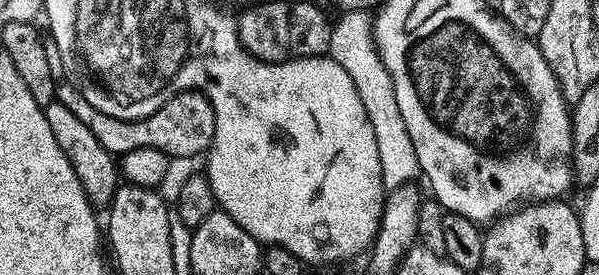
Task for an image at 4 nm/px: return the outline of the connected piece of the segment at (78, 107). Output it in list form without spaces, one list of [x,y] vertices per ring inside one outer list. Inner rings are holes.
[[[189,90],[170,98],[166,106],[162,106],[152,116],[147,116],[145,120],[115,120],[113,116],[102,114],[90,106],[79,94],[72,94],[67,97],[66,103],[90,130],[94,130],[94,135],[98,137],[98,142],[106,146],[113,154],[123,154],[130,150],[139,148],[153,148],[162,150],[168,157],[176,156],[196,156],[207,153],[212,147],[214,130],[216,129],[216,115],[212,109],[212,103],[202,92]]]

